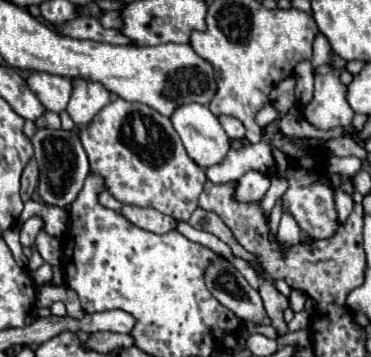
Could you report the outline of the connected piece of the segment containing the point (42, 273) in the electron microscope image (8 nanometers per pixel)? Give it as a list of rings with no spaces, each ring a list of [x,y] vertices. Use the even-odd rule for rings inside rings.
[[[44,263],[40,268],[37,269],[37,272],[33,272],[33,280],[35,280],[35,284],[37,286],[41,286],[41,284],[47,284],[49,280],[51,280],[51,276],[53,276],[52,266],[48,263]]]

